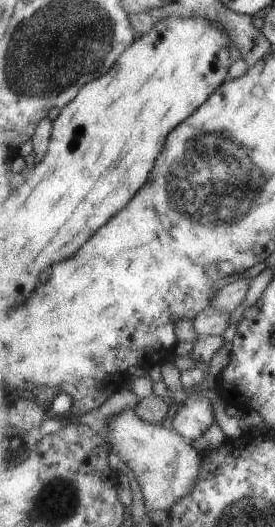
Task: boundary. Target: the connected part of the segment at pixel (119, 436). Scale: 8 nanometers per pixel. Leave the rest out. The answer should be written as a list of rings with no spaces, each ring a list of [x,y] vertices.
[[[135,408],[110,416],[107,423],[107,439],[112,451],[130,467],[140,482],[148,511],[171,511],[181,497],[194,489],[201,472],[202,455],[174,427],[148,422],[138,415]]]

